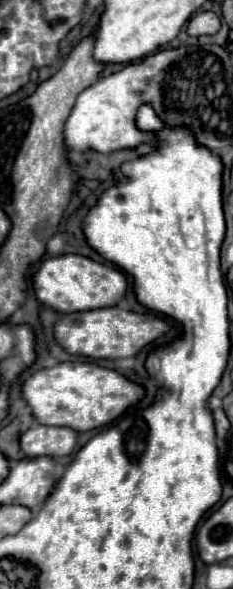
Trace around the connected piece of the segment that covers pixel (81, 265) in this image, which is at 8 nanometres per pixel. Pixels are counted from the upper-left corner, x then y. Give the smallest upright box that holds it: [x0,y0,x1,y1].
[33,255,127,313]

